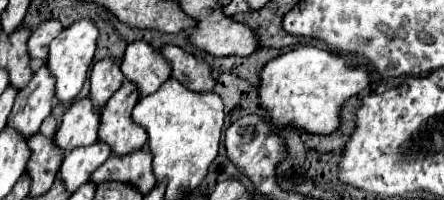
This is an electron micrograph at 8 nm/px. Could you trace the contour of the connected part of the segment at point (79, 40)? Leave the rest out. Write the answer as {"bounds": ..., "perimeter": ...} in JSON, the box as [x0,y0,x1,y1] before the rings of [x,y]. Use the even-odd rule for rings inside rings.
{"bounds":[48,19,100,101],"perimeter":[[[82,19],[82,21],[76,21],[72,23],[70,27],[66,27],[52,43],[50,43],[50,55],[48,55],[48,67],[52,71],[52,75],[56,77],[56,101],[72,101],[86,77],[88,77],[88,69],[90,69],[90,63],[94,59],[94,51],[96,51],[96,39],[98,39],[100,31],[96,27],[94,21],[90,19]]]}

